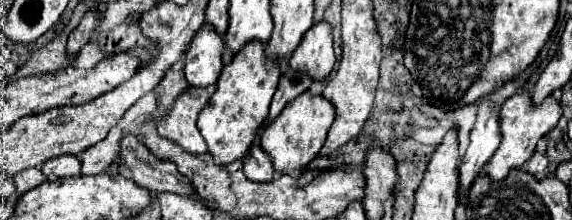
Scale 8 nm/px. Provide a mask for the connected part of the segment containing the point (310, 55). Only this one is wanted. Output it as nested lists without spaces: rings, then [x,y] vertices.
[[[318,21],[306,31],[302,43],[290,59],[290,67],[306,71],[314,81],[322,81],[330,75],[334,61],[332,27],[326,21]]]

